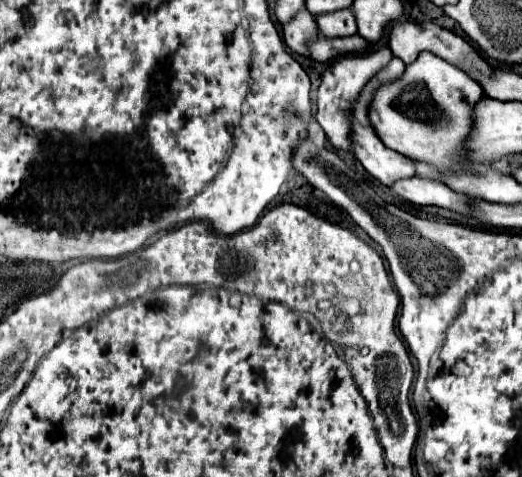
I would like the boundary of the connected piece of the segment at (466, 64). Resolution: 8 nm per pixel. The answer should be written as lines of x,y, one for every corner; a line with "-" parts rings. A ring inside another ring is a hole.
396,21
396,23
392,25
390,33
388,33
388,47
390,47
392,53
394,53
396,57
400,57
406,65
412,63
412,61
418,57
420,51
430,51
430,53
442,57
444,61
448,61
448,63
452,63
452,65
464,69
464,71
470,71
470,69
478,69
478,71
482,71
482,73
488,73
488,71
490,71
490,65
478,55
478,51
476,51
470,43
466,43
462,37
454,35
452,31
440,27
440,25
432,23
432,21
424,21
424,25
410,23
410,21
404,21
404,23
402,23
402,21

